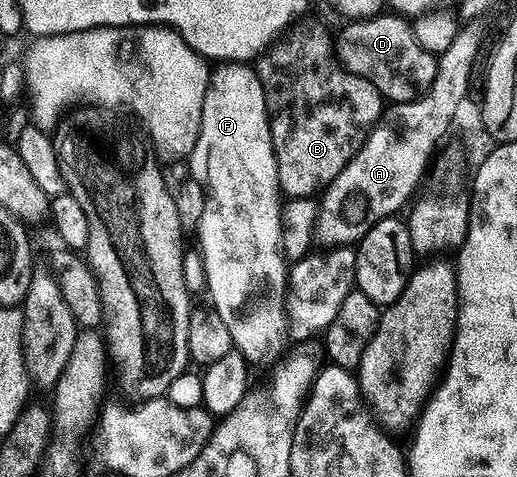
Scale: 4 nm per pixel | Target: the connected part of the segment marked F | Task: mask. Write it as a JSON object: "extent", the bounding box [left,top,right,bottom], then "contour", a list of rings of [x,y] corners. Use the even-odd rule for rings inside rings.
{"extent":[189,60,289,364],"contour":[[[223,60],[216,66],[219,67],[214,67],[211,70],[211,79],[207,85],[205,100],[201,108],[201,128],[197,136],[197,144],[189,156],[191,174],[203,186],[207,196],[205,200],[205,212],[201,212],[201,224],[197,231],[197,237],[199,237],[197,250],[203,256],[203,267],[205,268],[205,276],[207,277],[205,294],[211,297],[210,305],[221,316],[221,320],[225,320],[226,326],[229,327],[232,347],[238,350],[247,359],[248,363],[268,362],[268,364],[271,364],[284,353],[283,341],[288,341],[289,338],[287,332],[287,310],[285,307],[287,271],[289,266],[284,259],[283,245],[281,244],[281,216],[279,215],[281,209],[281,191],[279,188],[279,173],[277,172],[275,149],[273,148],[273,140],[271,139],[271,119],[267,108],[267,94],[264,92],[263,85],[259,79],[259,71],[254,65],[248,64],[246,61]]]}

